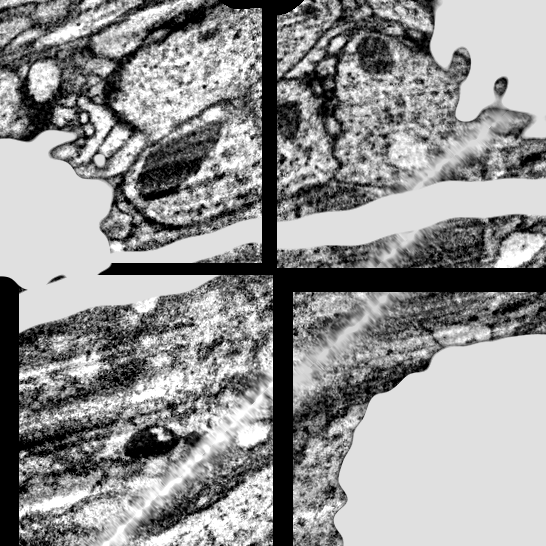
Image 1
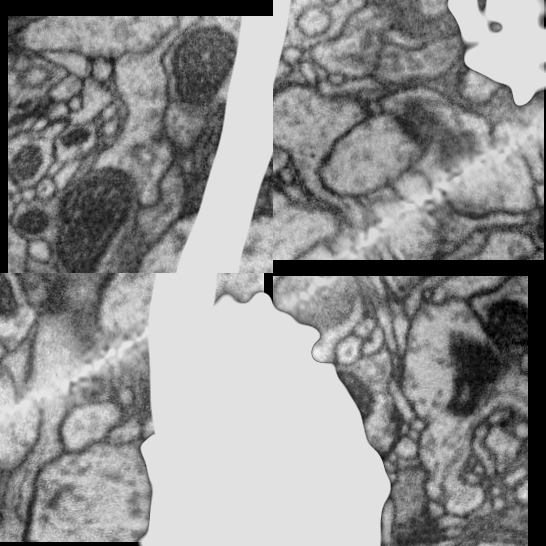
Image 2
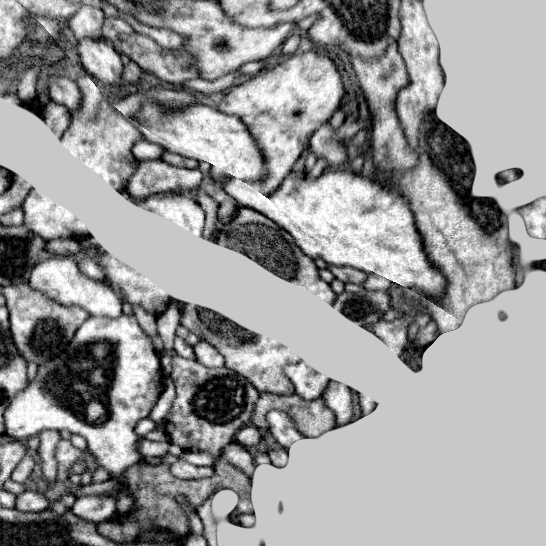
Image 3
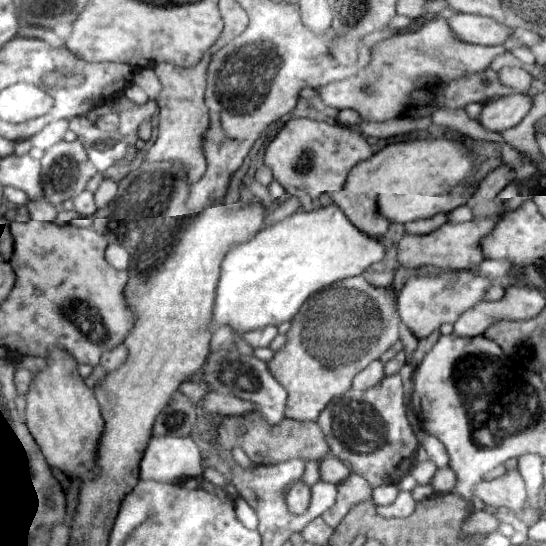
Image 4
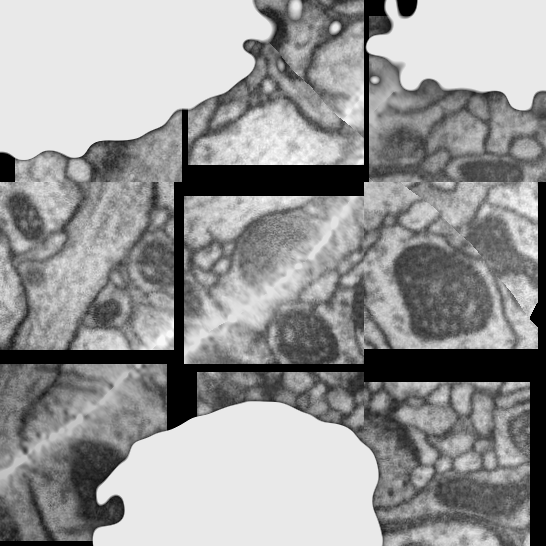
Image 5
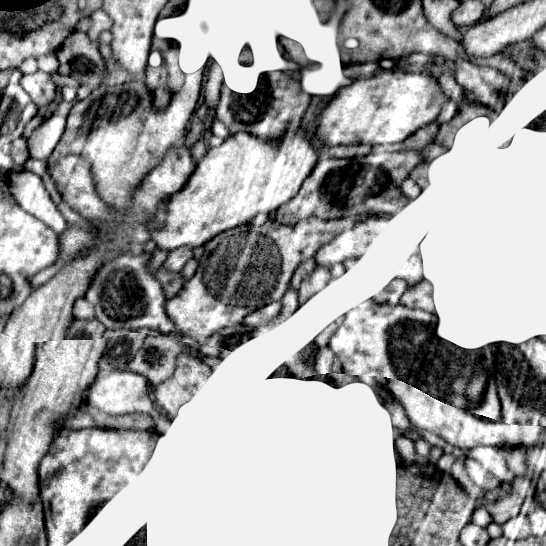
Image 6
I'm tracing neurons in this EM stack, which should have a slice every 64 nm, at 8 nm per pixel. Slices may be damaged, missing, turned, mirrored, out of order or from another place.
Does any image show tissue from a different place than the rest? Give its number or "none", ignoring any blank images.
1

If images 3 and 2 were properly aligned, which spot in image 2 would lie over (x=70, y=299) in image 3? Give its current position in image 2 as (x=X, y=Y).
(x=482, y=284)

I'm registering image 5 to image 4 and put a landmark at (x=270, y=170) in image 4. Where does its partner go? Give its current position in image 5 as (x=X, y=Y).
(x=262, y=66)

